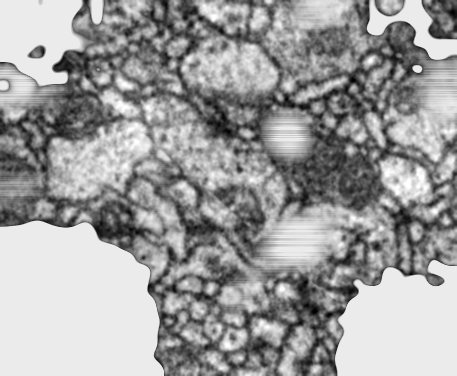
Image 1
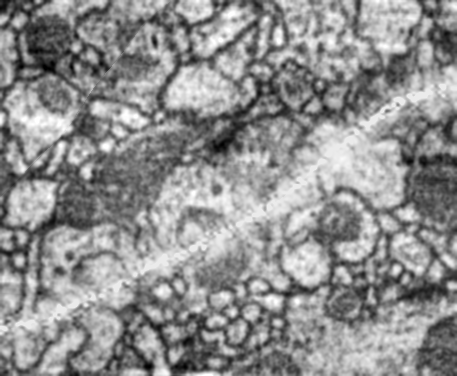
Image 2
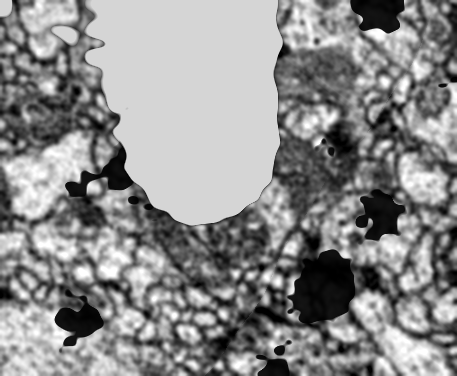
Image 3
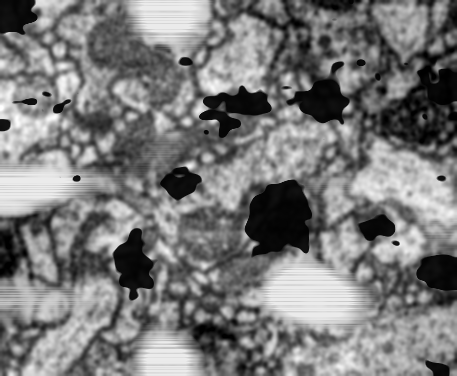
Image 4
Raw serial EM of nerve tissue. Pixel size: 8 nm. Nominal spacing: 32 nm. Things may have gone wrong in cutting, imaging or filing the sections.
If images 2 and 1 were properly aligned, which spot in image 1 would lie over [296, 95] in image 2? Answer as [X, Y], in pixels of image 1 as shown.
[139, 72]

